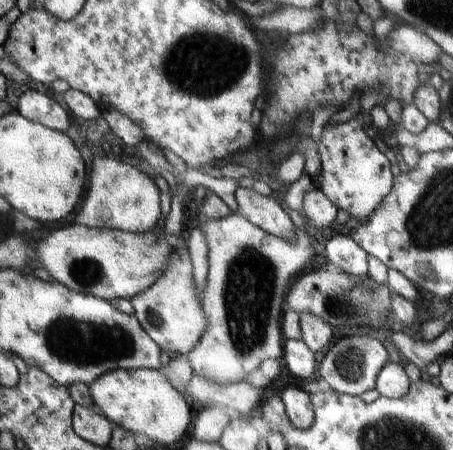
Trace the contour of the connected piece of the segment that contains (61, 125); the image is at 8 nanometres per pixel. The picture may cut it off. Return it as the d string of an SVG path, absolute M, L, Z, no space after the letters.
M29 89L20 96L16 112L27 120L61 133L66 133L70 127L66 110L47 94L36 90Z

